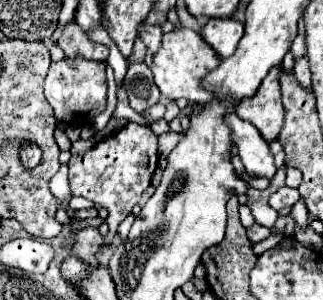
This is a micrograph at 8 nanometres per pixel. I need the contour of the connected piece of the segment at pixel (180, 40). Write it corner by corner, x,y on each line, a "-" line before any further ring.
177,26
171,32
163,34
161,48
153,56
151,72
153,72
157,88
169,100
187,98
193,104
205,104
205,102
209,102
213,98
213,94
205,92
205,88
201,86
201,78
209,70
213,70
219,62
221,62
221,58
217,58
217,54
213,54
213,48
205,40
201,40
201,36
197,32

